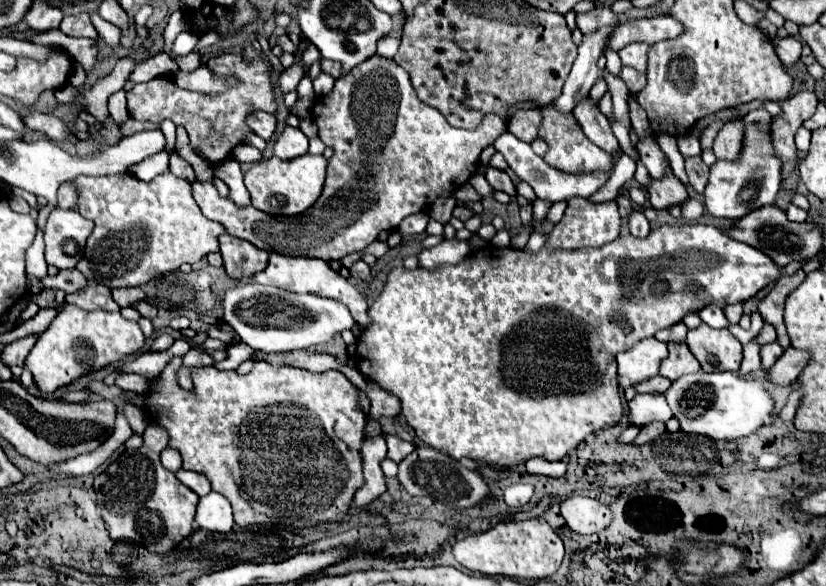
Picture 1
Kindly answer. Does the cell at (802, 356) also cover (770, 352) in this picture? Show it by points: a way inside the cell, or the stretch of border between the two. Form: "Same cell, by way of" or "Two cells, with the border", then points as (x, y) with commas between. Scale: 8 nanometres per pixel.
Two cells, with the border (769, 371), (769, 368), (773, 366), (773, 364), (775, 364), (775, 362), (781, 357), (781, 354), (783, 354), (784, 351)

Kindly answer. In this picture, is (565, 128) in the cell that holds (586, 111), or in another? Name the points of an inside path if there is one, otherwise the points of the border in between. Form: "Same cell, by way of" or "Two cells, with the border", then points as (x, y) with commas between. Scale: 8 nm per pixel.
Two cells, with the border (572, 114), (576, 116), (576, 121), (582, 128), (585, 136), (593, 144), (599, 146), (601, 150), (605, 150), (605, 152), (613, 155)

